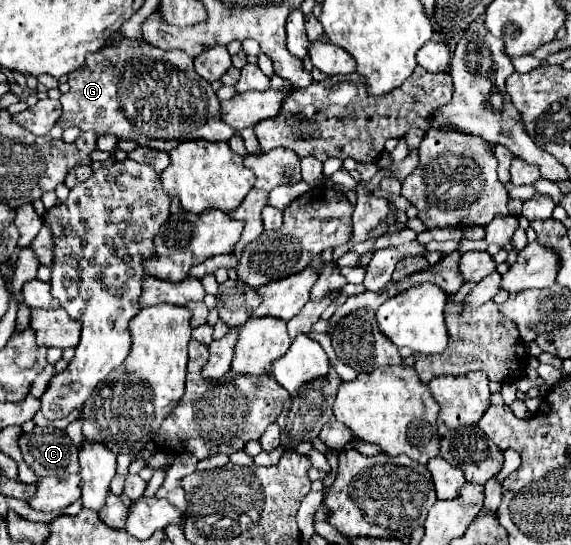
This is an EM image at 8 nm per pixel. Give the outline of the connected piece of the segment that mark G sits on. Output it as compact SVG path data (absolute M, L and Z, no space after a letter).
M123 40L119 46L105 46L99 50L99 54L87 56L85 66L69 74L69 86L71 90L59 98L63 106L57 122L59 128L77 126L81 130L93 130L99 136L113 134L117 138L129 138L141 146L165 152L173 150L185 140L205 138L211 142L221 142L235 134L235 130L231 130L231 126L227 126L219 114L221 102L215 90L195 72L191 56L183 54L181 50L163 52L141 40Z

